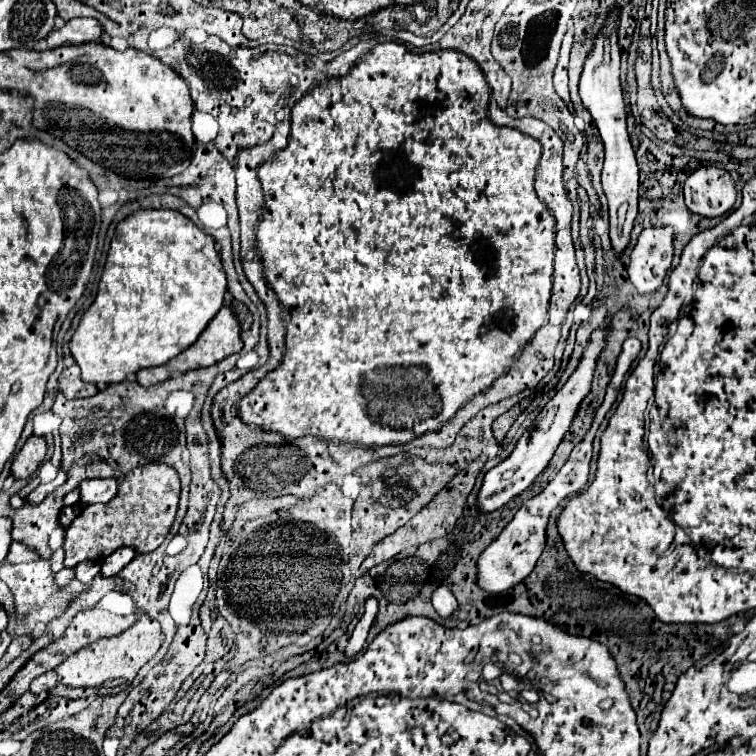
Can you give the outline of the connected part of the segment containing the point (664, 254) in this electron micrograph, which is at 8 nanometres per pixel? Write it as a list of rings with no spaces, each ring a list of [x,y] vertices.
[[[647,228],[641,232],[629,264],[629,276],[665,276],[673,258],[673,230]]]

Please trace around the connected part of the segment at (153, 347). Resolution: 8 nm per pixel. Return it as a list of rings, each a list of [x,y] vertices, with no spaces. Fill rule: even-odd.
[[[143,208],[123,218],[111,240],[105,270],[95,302],[85,310],[71,336],[69,348],[81,368],[81,378],[91,384],[111,384],[133,376],[141,368],[159,366],[189,348],[211,316],[221,310],[227,292],[225,272],[215,250],[215,240],[177,210]]]

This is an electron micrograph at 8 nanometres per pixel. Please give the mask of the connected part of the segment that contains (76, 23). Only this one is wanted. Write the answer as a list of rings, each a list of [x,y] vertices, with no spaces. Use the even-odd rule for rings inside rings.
[[[73,18],[65,22],[63,28],[55,28],[47,36],[49,48],[57,48],[63,44],[83,44],[101,38],[101,24],[95,18]]]

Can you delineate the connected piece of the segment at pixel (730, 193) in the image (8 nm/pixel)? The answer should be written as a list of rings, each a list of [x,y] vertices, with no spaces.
[[[701,166],[683,184],[685,204],[693,214],[717,218],[735,204],[737,190],[725,168]]]

